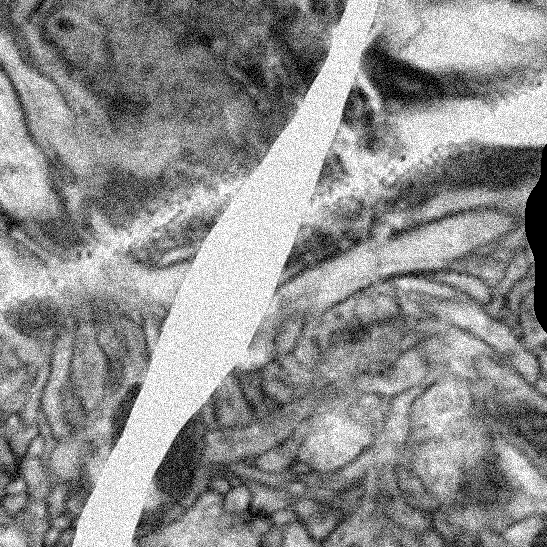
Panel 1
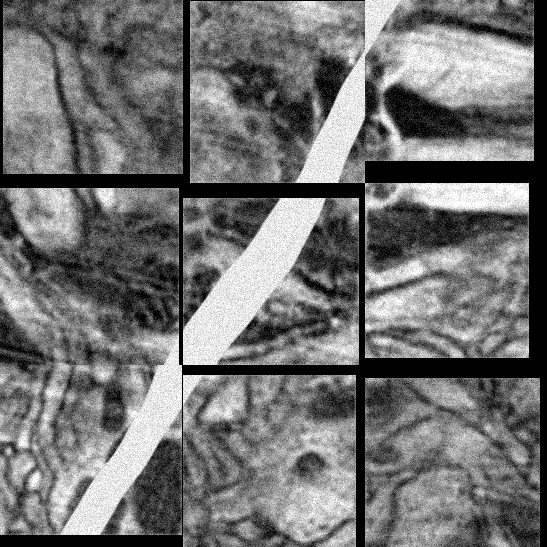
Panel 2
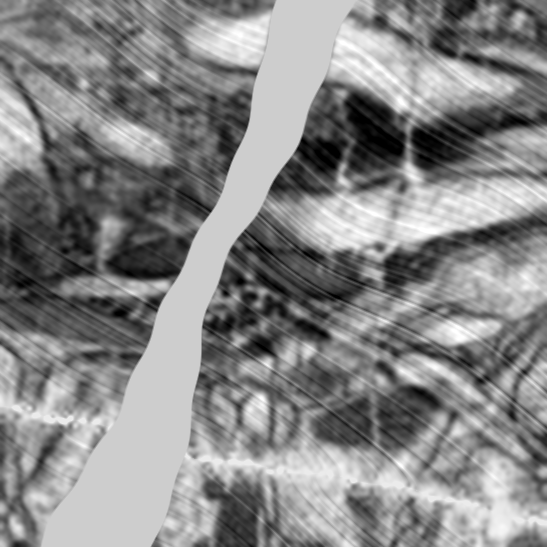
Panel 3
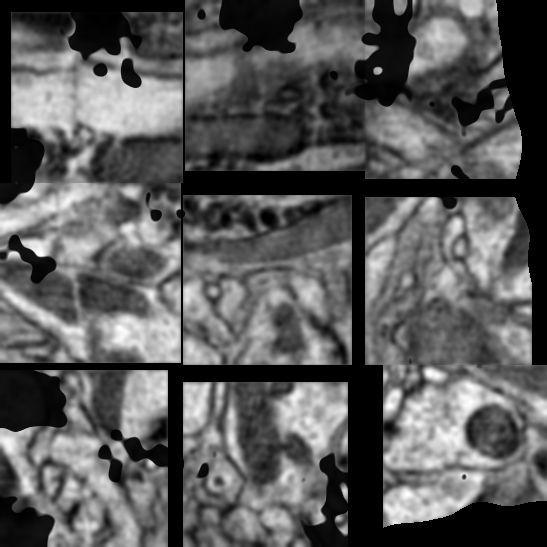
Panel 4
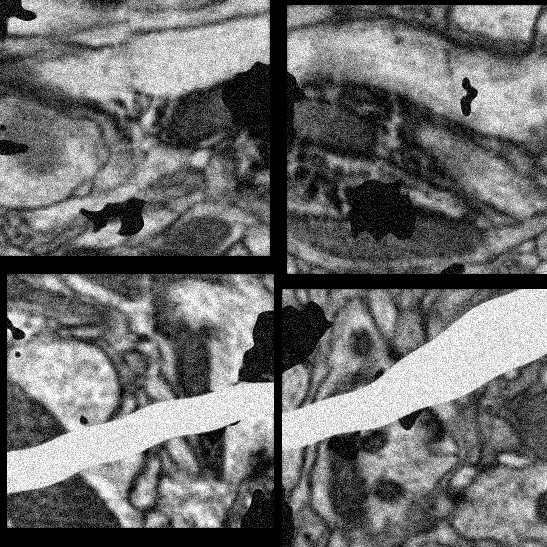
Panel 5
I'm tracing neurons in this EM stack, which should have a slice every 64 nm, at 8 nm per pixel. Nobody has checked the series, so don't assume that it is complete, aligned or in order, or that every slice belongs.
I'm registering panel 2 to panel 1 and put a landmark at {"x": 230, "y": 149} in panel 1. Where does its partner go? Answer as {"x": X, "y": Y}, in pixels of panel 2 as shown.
{"x": 260, "y": 214}

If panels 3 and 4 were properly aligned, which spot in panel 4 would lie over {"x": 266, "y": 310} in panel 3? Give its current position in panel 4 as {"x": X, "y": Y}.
{"x": 175, "y": 194}

